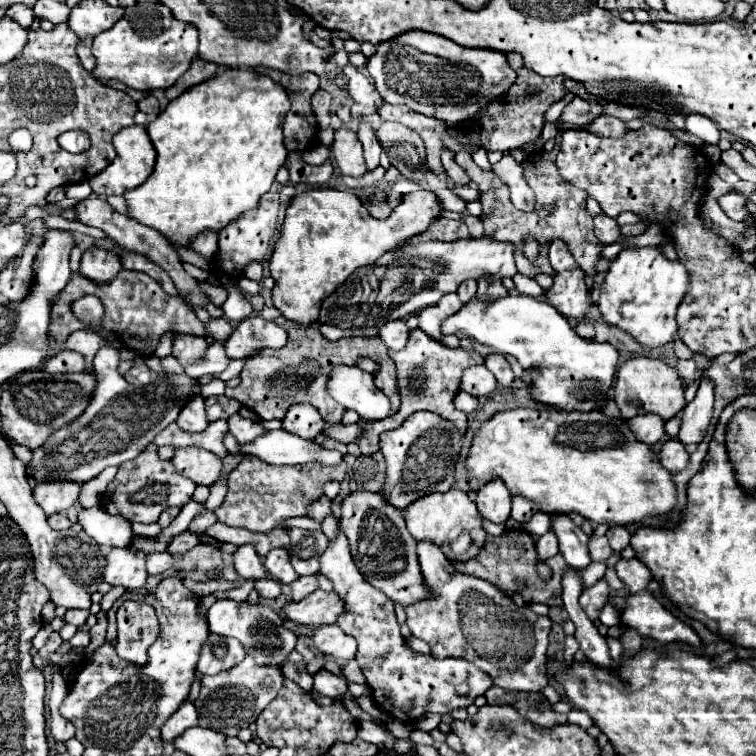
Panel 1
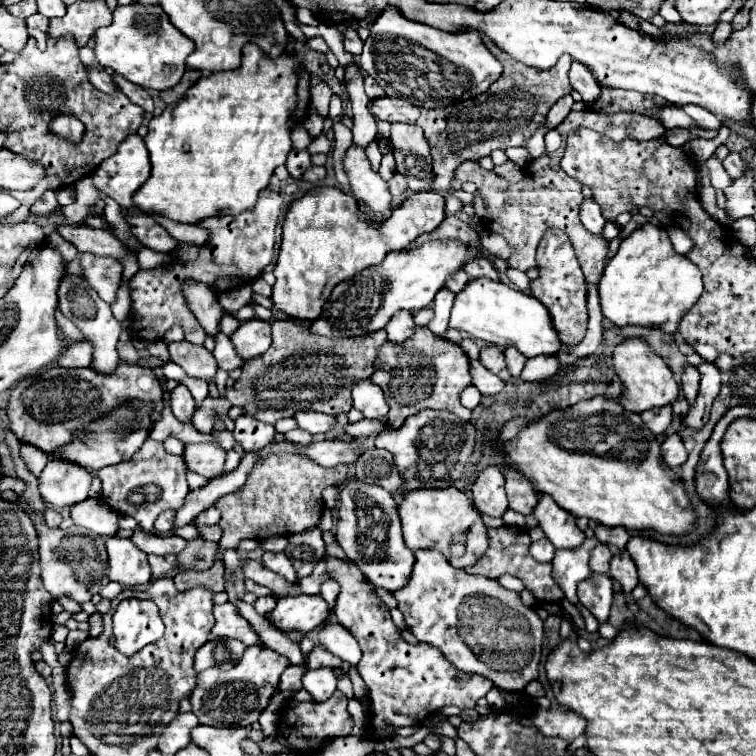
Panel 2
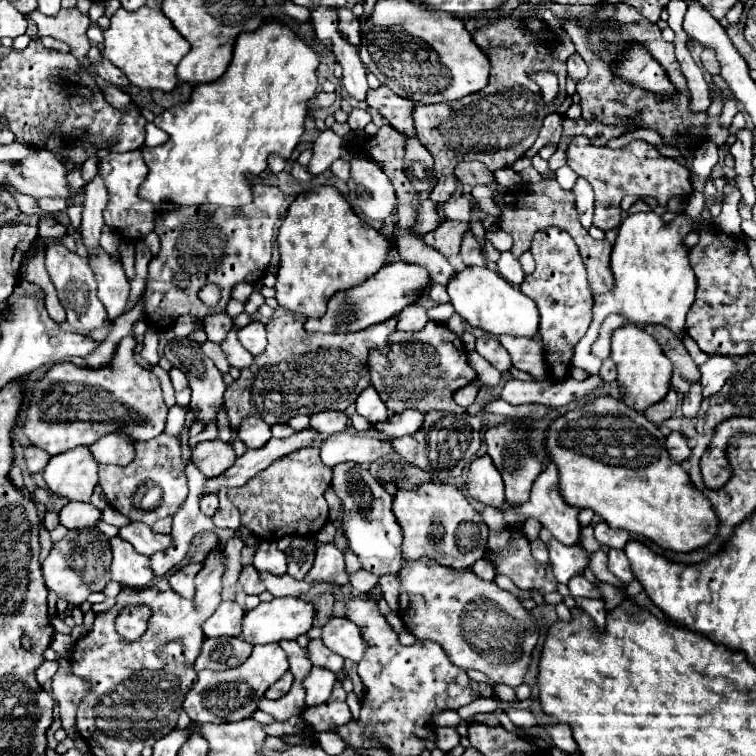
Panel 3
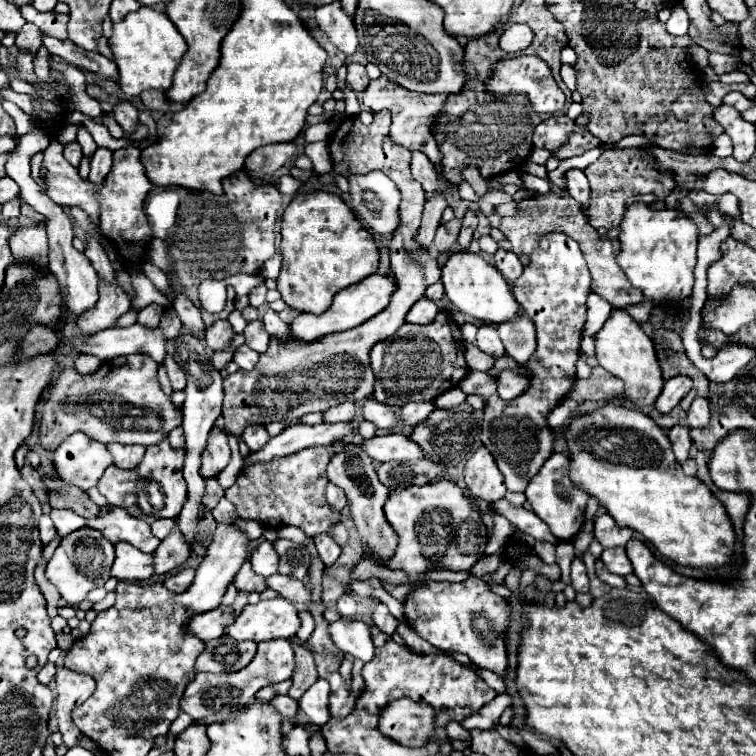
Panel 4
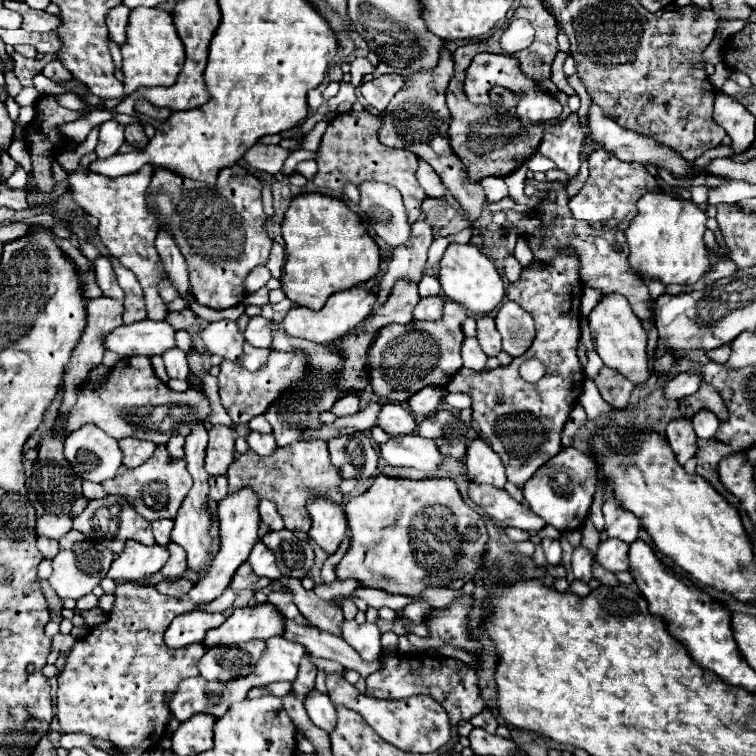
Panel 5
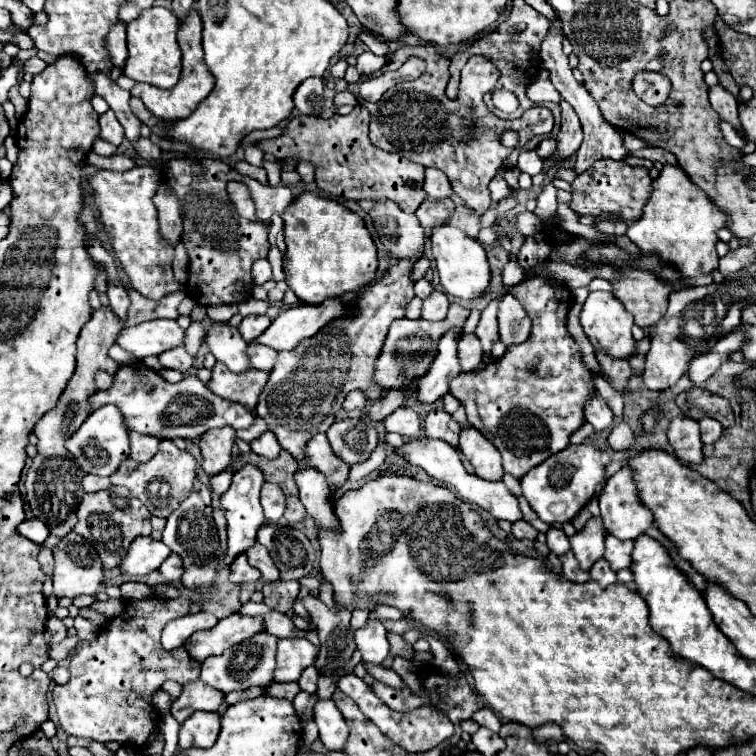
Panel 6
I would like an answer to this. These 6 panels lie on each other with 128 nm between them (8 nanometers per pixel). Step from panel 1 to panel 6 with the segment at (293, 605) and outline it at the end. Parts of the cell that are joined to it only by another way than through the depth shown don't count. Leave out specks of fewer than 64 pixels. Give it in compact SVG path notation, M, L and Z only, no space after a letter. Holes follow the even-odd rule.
M230 614L228 618L222 618L212 630L200 630L192 634L184 646L194 660L204 662L208 656L222 654L226 648L240 644L260 632L266 632L262 620L242 614Z

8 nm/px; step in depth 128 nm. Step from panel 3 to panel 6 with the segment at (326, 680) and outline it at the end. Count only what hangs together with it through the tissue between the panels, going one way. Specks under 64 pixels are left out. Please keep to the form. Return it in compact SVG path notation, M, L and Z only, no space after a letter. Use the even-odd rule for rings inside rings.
M332 698L318 700L314 706L314 720L320 728L320 742L326 746L326 750L336 752L344 748L348 738L348 726L344 724L344 718Z

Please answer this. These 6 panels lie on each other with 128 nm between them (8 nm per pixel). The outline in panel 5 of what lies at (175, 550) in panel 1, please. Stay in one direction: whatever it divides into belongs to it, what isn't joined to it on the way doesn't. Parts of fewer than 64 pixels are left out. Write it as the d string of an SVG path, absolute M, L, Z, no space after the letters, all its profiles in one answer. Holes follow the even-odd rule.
M106 496L100 500L90 500L86 510L74 518L74 530L92 536L94 540L100 540L106 548L110 548L114 554L124 550L126 540L138 540L140 544L154 544L150 522L144 520L122 496Z

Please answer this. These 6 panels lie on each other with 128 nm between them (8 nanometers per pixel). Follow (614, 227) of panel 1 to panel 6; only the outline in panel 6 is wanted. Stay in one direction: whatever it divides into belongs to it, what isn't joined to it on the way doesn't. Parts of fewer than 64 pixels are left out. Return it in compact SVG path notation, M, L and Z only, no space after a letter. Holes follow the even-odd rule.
M560 102L560 108L562 108L562 130L554 138L558 142L558 146L556 146L558 158L548 160L546 168L554 168L554 166L562 164L574 152L578 152L578 148L582 144L582 126L580 126L576 112L572 112L572 106L568 102Z

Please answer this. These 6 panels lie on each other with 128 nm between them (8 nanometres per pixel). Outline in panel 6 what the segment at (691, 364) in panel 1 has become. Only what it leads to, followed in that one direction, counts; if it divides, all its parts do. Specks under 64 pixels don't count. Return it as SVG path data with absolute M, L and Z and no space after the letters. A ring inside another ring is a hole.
M706 416L700 420L700 434L702 434L704 444L714 444L722 436L722 424L718 420Z

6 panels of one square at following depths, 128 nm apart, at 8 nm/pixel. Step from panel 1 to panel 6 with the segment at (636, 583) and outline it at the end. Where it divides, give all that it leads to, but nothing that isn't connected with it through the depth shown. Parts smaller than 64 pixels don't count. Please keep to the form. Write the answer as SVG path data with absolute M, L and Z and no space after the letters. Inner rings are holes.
M612 534L606 536L604 558L608 560L608 564L610 564L610 568L614 572L622 570L622 568L630 568L630 564L632 564L632 548L634 548L632 540L618 540Z

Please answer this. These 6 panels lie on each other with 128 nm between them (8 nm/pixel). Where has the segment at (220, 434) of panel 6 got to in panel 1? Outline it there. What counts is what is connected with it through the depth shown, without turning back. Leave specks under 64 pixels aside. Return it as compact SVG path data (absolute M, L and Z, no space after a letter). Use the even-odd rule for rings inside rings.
M176 448L172 456L176 472L188 476L192 482L202 486L212 486L220 478L222 460L202 448Z

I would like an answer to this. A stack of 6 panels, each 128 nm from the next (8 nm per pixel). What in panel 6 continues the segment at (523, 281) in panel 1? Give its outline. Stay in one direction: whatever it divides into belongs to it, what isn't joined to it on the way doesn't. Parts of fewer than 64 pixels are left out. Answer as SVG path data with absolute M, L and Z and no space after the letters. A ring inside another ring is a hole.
M510 260L503 268L503 283L514 286L524 278L524 270L514 260Z

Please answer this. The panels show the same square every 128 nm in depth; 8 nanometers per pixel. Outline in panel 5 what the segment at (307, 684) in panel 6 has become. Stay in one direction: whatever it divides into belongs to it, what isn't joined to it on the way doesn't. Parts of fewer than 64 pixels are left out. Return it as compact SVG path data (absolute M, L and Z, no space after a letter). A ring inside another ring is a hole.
M304 656L304 660L300 662L298 676L294 680L294 694L306 696L310 688L314 688L314 678L316 678L316 666L308 656Z

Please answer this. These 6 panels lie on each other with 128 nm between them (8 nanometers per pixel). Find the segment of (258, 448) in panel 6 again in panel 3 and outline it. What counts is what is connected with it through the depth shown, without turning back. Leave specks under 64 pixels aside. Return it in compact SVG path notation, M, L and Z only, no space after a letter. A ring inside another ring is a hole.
M260 416L244 418L240 428L236 430L236 436L246 444L246 448L260 448L272 438L270 426Z

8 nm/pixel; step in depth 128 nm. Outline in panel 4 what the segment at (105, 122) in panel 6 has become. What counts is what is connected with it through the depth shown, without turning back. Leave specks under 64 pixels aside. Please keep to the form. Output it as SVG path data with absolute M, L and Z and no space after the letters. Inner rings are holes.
M98 148L90 162L88 180L92 180L92 184L100 184L100 180L104 180L104 176L108 176L110 168L112 168L112 152L106 148Z

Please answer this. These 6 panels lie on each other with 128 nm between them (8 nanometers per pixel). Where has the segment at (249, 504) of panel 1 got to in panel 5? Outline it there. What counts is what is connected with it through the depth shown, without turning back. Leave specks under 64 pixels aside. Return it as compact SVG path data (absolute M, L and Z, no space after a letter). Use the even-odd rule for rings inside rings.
M300 440L286 448L276 448L272 456L264 456L264 458L248 450L238 460L234 460L234 464L230 464L226 478L228 478L228 494L238 492L242 488L252 488L258 500L274 502L288 530L308 532L312 528L310 526L312 520L308 516L306 504L316 496L326 494L326 498L332 498L332 502L342 504L342 494L338 490L342 478L332 466L328 446L322 440ZM176 578L176 580L164 580L164 582L160 582L156 588L158 588L162 594L182 596L182 594L186 594L192 586L194 586L192 580L188 580L188 578Z

